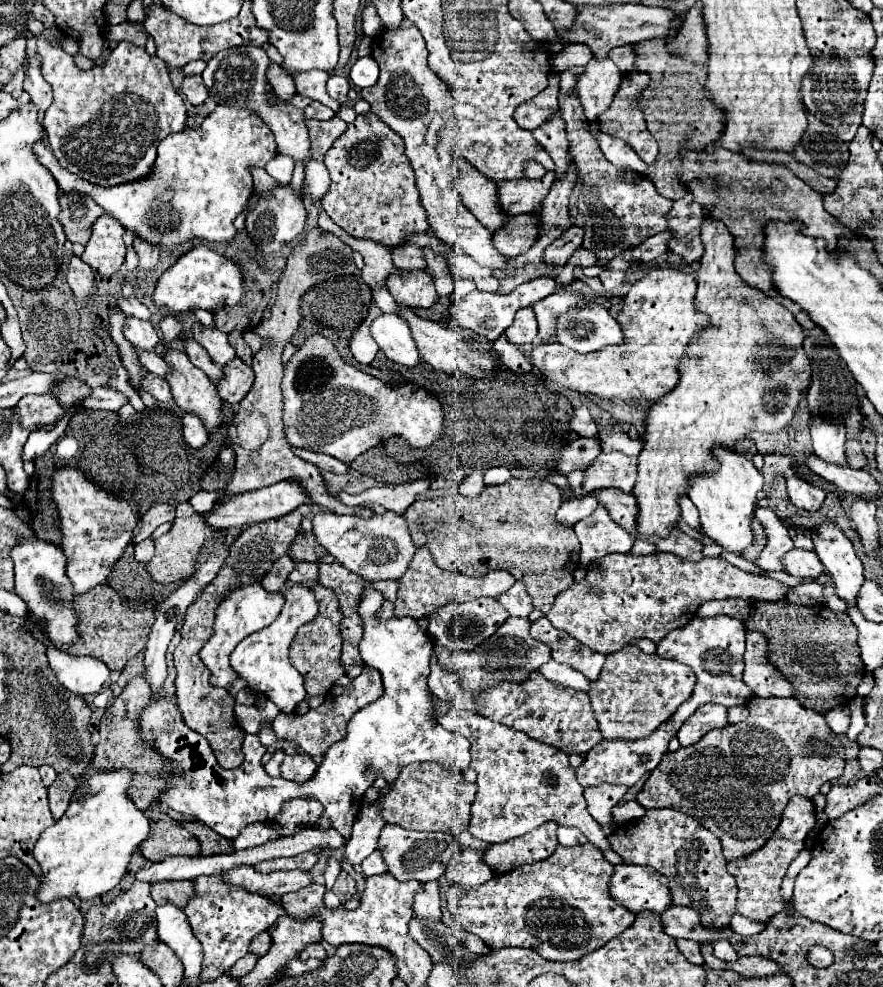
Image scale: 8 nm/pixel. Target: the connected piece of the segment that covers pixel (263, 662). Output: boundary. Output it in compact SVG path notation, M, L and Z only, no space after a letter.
M293 585L285 591L285 605L279 613L279 617L261 631L255 631L251 637L245 637L231 655L233 669L247 679L247 687L255 693L265 693L271 701L277 703L281 711L295 711L297 703L305 699L305 687L301 673L291 665L289 661L289 647L293 643L295 631L311 621L317 615L317 601L309 587Z

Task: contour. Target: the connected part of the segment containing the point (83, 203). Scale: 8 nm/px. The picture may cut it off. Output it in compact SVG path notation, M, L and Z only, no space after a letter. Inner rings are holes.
M79 193L61 195L59 221L65 225L65 233L71 243L87 245L91 237L91 225L99 215L103 215L103 209L93 199Z

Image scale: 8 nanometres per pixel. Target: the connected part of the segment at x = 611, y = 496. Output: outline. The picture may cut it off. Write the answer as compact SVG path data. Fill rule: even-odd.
M599 489L587 495L569 495L565 497L565 501L583 499L583 497L595 497L607 509L613 521L617 521L625 531L633 533L633 517L637 515L637 505L631 493L623 493L621 489Z

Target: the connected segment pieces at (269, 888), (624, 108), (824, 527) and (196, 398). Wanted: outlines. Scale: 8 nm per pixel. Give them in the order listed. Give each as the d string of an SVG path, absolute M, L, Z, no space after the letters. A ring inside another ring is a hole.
M239 865L237 869L221 871L221 879L233 887L245 889L247 893L259 893L265 897L281 897L291 891L299 891L311 883L305 871L271 871L257 873L251 865Z
M633 71L623 77L621 87L615 93L613 105L597 119L599 129L603 133L619 137L633 147L633 131L647 131L645 115L639 107L639 101L649 81L651 81L649 73L641 71Z
M825 521L819 527L811 529L811 539L817 557L833 577L837 595L847 601L847 605L855 603L865 577L861 559L857 557L853 543L833 521Z
M169 349L169 355L165 355L167 361L173 361L173 377L167 377L169 387L173 389L173 399L185 413L197 415L205 429L211 433L217 429L223 421L223 401L217 395L215 385L205 377L201 369L191 365L189 357L181 351Z

